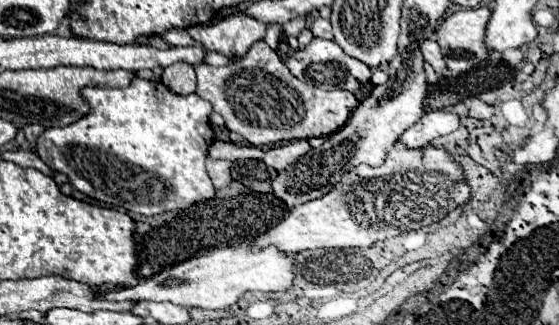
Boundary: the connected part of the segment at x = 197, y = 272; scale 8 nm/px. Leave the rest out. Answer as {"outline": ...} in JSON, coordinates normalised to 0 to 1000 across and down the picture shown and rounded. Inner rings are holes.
{"outline":[[[445,748],[428,760],[399,760],[381,766],[374,785],[345,791],[342,803],[327,803],[295,828],[292,840],[259,858],[256,871],[181,908],[177,920],[195,926],[302,926],[327,945],[360,945],[360,951],[406,951],[420,938],[442,895],[467,902],[506,902],[524,883],[524,858],[531,852],[524,785],[492,766],[488,754],[453,772]]]}

